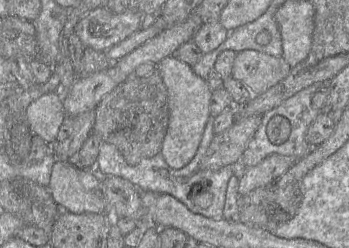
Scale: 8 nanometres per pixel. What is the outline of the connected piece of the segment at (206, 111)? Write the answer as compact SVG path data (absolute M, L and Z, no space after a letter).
M175 56L164 58L157 66L168 93L170 119L161 154L168 166L179 170L194 157L201 142L206 124L211 119L210 100L212 91L206 80L193 72L193 69Z

